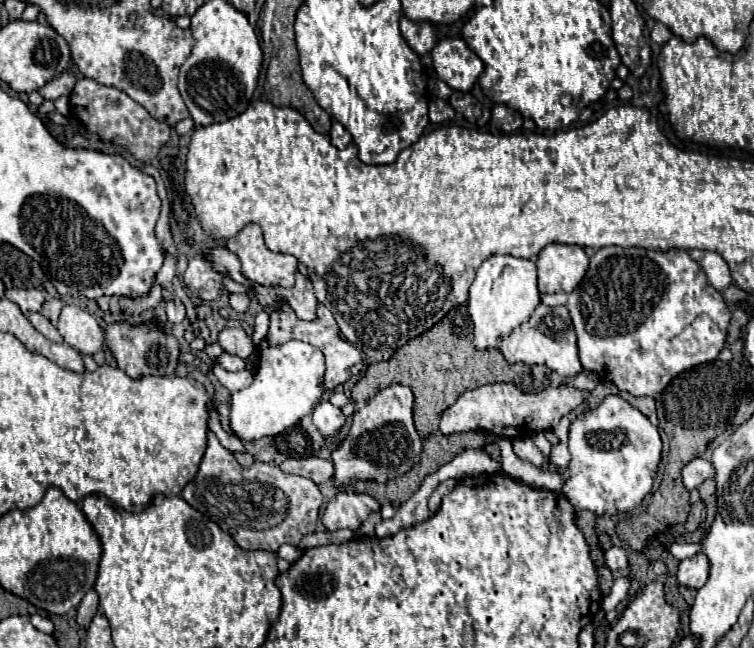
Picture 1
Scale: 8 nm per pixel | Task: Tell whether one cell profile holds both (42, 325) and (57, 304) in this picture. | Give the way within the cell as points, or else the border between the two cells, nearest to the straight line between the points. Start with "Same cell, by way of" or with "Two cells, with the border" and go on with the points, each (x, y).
Two cells, with the border (41, 312), (47, 319), (49, 319), (49, 321), (54, 326), (56, 326)

